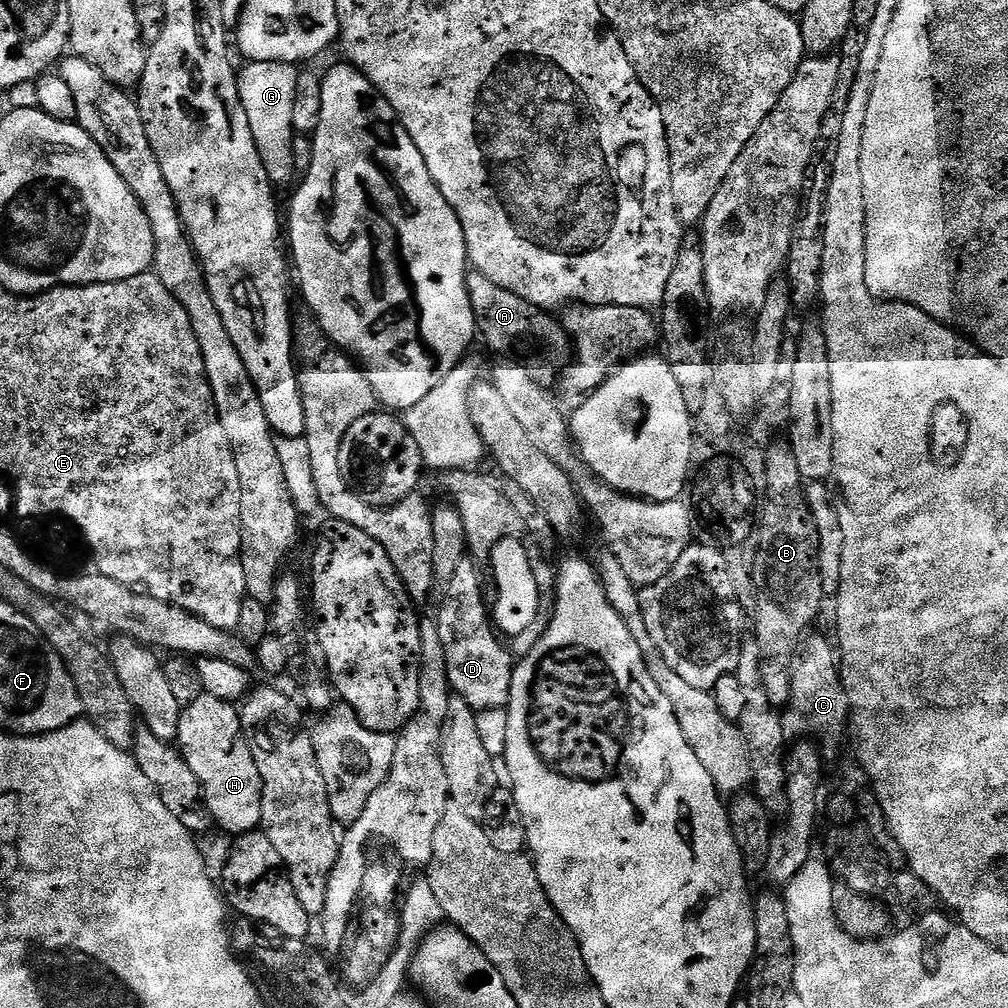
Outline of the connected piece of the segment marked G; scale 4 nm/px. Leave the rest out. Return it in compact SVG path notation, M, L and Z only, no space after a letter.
M248 62L239 69L236 81L238 94L242 98L242 110L246 110L246 119L250 121L250 134L254 134L254 146L262 158L262 166L266 166L266 174L272 179L273 185L288 184L296 172L296 148L292 145L294 133L294 94L298 90L300 72L297 65L282 62Z

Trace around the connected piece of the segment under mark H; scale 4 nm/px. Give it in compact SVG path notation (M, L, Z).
M207 694L198 697L180 713L178 747L198 778L202 799L215 827L232 832L233 837L257 831L262 818L262 778L244 737L237 705Z

